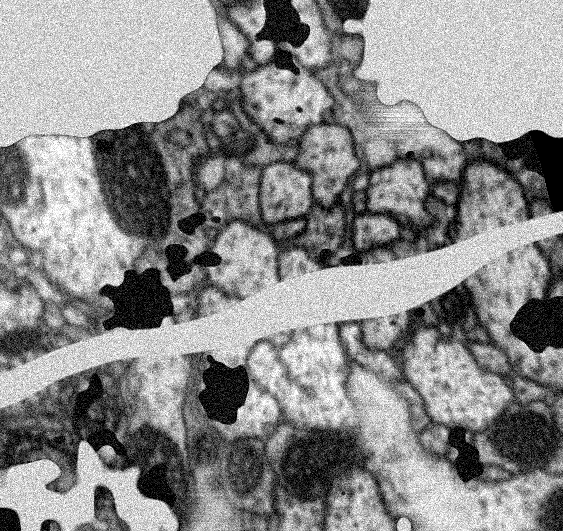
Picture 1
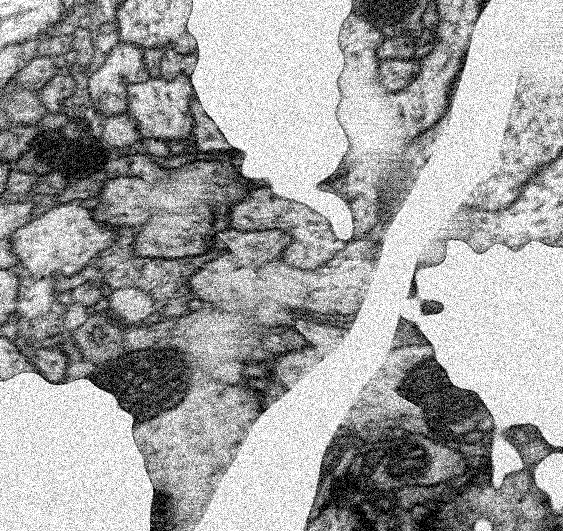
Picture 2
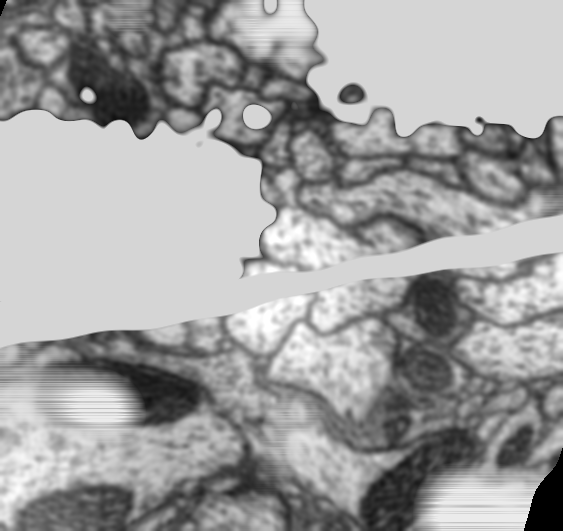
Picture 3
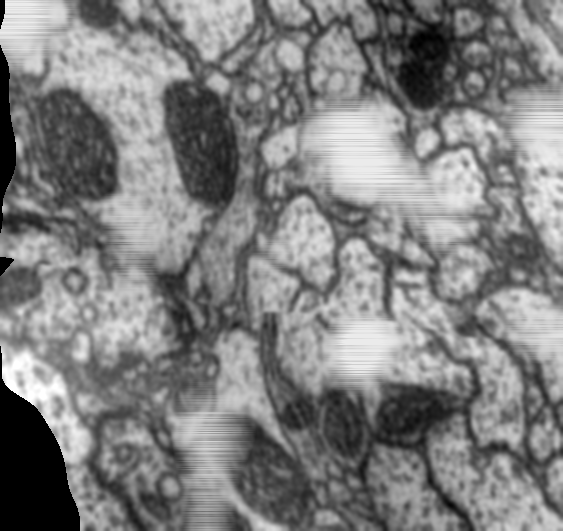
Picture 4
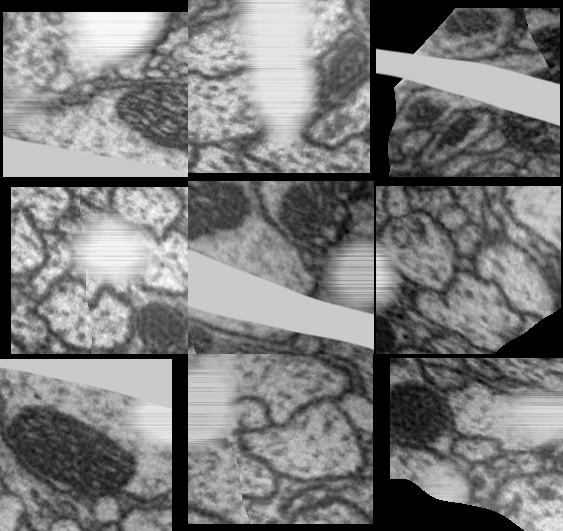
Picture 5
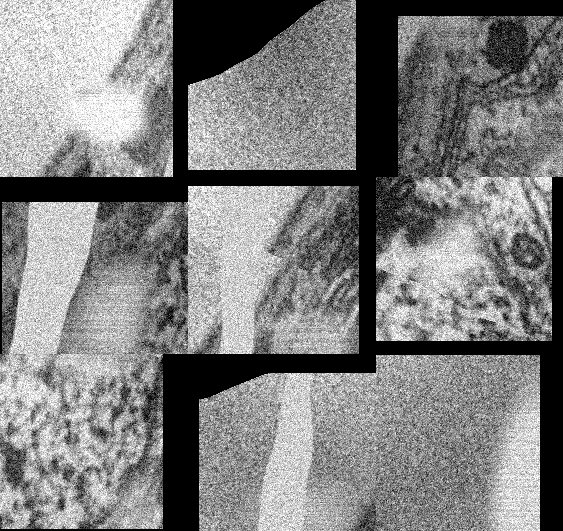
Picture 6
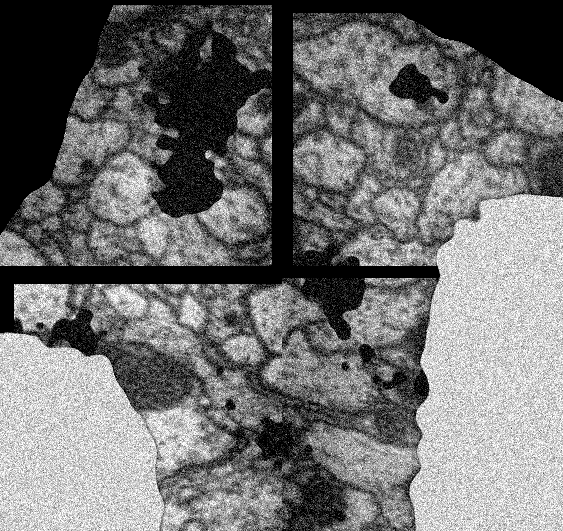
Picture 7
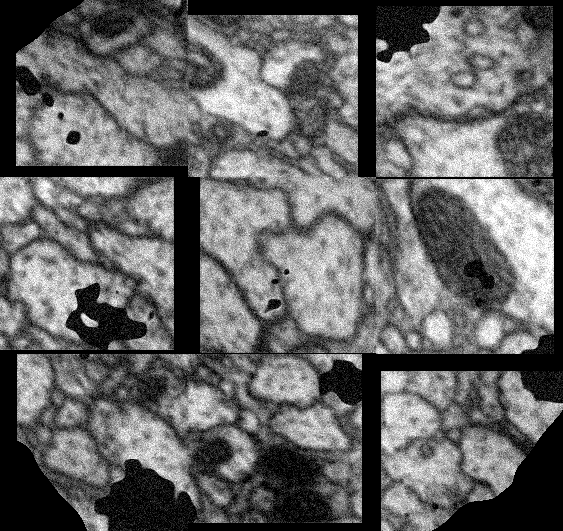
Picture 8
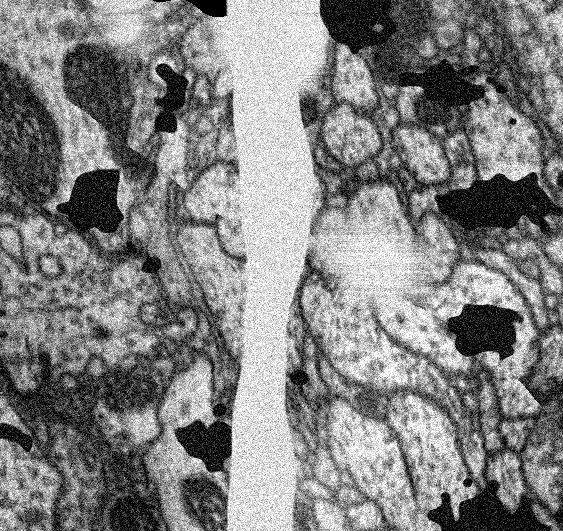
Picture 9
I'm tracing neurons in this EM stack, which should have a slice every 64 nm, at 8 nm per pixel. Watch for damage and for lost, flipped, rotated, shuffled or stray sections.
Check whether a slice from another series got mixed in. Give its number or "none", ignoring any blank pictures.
6

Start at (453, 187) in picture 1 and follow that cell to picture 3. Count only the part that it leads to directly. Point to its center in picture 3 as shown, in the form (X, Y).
(255, 74)

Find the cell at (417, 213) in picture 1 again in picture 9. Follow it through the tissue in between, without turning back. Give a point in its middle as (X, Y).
(422, 152)

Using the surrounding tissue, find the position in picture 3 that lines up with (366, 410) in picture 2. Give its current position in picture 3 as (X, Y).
(313, 469)

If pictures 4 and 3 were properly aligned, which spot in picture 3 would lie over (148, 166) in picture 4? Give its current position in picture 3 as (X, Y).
(119, 454)

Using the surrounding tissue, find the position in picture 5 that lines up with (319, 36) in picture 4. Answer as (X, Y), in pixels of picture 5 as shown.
(450, 260)

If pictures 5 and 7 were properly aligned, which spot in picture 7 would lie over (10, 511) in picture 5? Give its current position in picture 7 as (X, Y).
(190, 315)

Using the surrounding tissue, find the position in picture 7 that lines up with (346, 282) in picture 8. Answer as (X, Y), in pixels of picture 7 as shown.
(268, 322)

